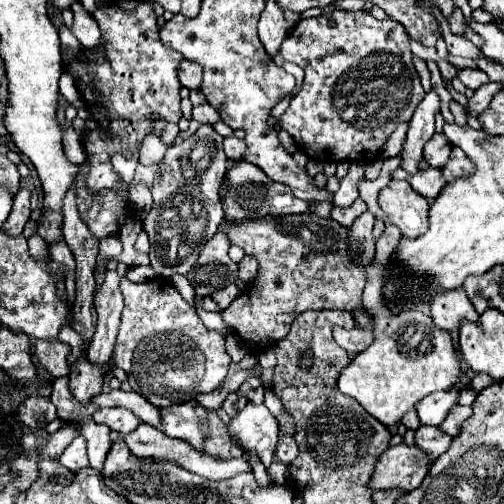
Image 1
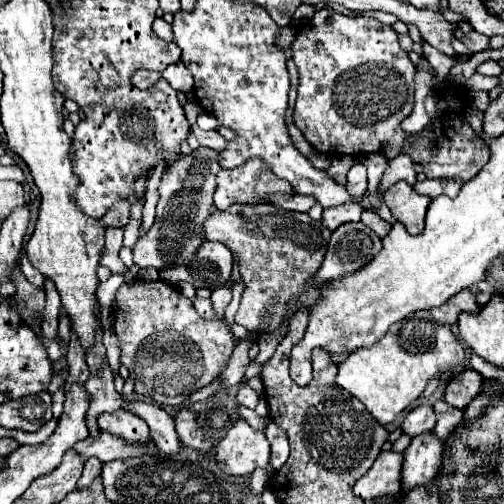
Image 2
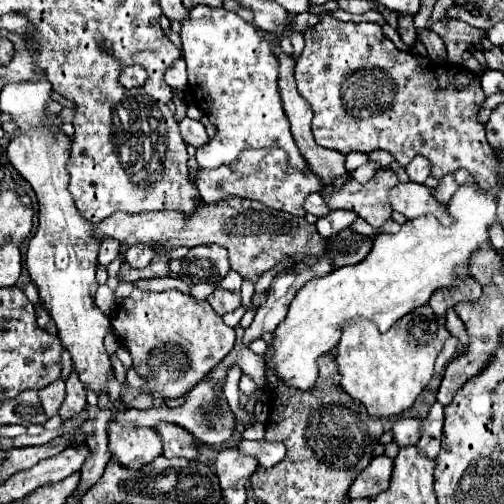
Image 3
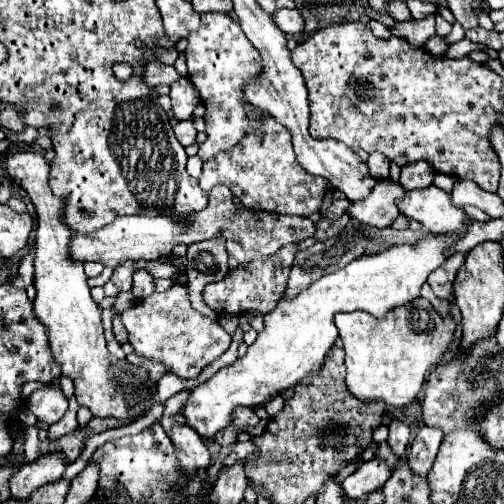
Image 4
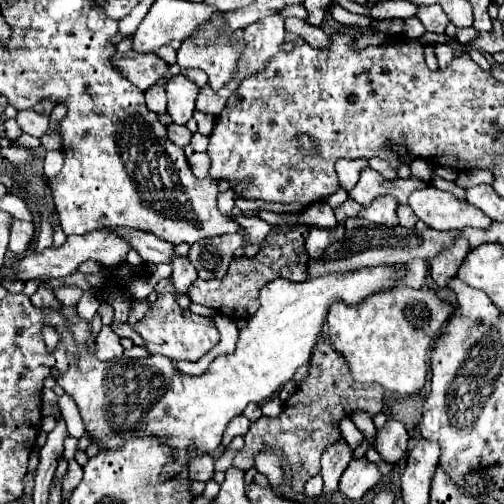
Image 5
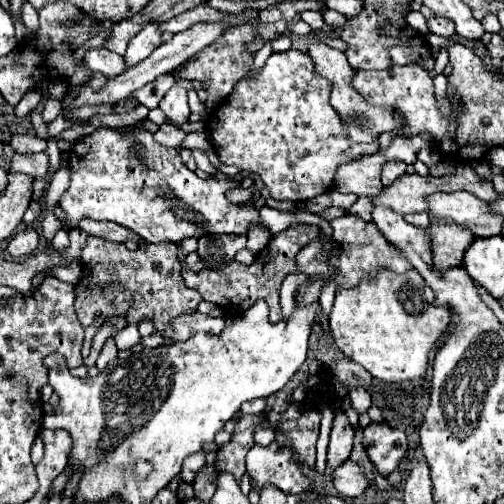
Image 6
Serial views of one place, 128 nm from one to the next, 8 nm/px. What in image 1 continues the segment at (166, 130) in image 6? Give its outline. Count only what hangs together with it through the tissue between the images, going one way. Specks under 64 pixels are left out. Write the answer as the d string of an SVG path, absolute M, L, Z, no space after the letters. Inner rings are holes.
M234 136L224 138L222 148L224 148L224 154L226 154L230 160L240 160L240 158L244 156L244 152L246 152L244 140L238 140L238 138L234 138Z

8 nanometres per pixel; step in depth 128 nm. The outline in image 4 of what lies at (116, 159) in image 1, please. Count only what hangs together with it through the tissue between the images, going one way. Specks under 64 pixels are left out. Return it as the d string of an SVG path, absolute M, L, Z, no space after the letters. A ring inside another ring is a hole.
M218 184L212 188L212 194L208 194L208 206L202 212L192 214L188 222L176 222L168 214L120 216L112 224L92 234L74 234L72 244L68 244L68 252L72 252L72 260L80 260L80 262L92 260L92 262L100 262L104 266L116 268L126 260L158 260L160 256L168 256L174 244L192 244L198 240L224 236L228 240L228 254L234 256L238 264L246 264L256 258L272 256L286 244L302 242L310 238L314 232L316 232L316 226L310 218L280 216L266 210L238 208L228 188Z

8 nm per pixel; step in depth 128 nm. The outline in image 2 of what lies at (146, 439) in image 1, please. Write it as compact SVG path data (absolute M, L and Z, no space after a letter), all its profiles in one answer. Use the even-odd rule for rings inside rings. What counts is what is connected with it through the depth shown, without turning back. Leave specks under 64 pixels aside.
M100 432L98 438L84 438L80 442L74 444L74 450L84 458L92 458L96 456L100 462L110 462L110 460L118 460L118 458L132 458L132 456L142 456L142 454L158 454L156 444L146 444L146 446L126 446L120 438L108 434L108 432Z

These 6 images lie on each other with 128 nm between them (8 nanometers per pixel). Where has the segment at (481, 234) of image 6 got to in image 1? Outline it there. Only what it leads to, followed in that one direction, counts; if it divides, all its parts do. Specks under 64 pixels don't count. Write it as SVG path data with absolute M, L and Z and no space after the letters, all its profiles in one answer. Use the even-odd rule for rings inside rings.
M390 180L390 184L380 190L378 204L390 222L402 230L402 236L418 238L426 232L430 202L414 192L406 180Z

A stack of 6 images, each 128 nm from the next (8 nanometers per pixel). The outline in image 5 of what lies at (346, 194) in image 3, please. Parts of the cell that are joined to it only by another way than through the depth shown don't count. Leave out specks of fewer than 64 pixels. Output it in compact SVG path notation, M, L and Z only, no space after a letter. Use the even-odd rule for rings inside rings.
M380 196L368 208L364 208L364 212L360 212L360 216L374 222L374 224L398 226L396 208L398 208L398 202L392 196Z

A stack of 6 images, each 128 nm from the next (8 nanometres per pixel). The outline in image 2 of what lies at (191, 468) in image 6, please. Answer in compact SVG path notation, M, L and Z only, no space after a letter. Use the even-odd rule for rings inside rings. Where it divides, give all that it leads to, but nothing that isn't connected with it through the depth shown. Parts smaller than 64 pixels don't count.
M132 402L124 408L134 412L136 416L140 416L142 420L146 420L146 424L150 426L150 434L162 454L174 456L182 448L180 438L176 436L174 420L166 414L166 410L162 406L154 406L154 404L146 404L146 402Z

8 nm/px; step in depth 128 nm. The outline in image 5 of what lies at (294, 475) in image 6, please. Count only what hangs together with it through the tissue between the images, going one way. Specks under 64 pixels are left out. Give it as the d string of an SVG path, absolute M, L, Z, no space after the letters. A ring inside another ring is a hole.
M262 450L254 456L254 468L264 474L270 482L272 488L284 484L284 468L282 468L282 458L272 452L272 450Z

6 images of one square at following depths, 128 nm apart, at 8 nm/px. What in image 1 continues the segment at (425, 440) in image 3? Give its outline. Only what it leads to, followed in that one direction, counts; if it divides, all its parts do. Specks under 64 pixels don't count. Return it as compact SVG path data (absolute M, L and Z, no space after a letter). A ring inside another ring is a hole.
M456 406L452 408L452 412L448 412L446 420L440 424L440 430L450 434L450 436L456 436L464 424L464 420L472 414L472 408L470 406Z

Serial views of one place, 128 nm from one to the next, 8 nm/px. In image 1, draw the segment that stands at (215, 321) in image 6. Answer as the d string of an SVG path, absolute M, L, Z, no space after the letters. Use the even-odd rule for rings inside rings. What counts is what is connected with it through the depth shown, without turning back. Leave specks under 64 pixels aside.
M154 278L134 284L120 280L124 296L122 324L114 350L114 366L128 374L134 392L150 400L156 408L194 400L198 394L212 392L220 386L232 364L226 354L226 336L208 330L196 310L180 296L166 278Z

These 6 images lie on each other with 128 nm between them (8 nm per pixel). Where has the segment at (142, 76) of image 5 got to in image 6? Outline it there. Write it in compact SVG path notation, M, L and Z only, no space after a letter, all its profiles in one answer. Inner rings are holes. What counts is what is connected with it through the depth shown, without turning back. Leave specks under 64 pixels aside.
M92 48L84 54L84 64L92 70L92 72L100 72L106 78L118 76L120 72L126 70L126 64L122 60L120 54L114 54L106 48Z

